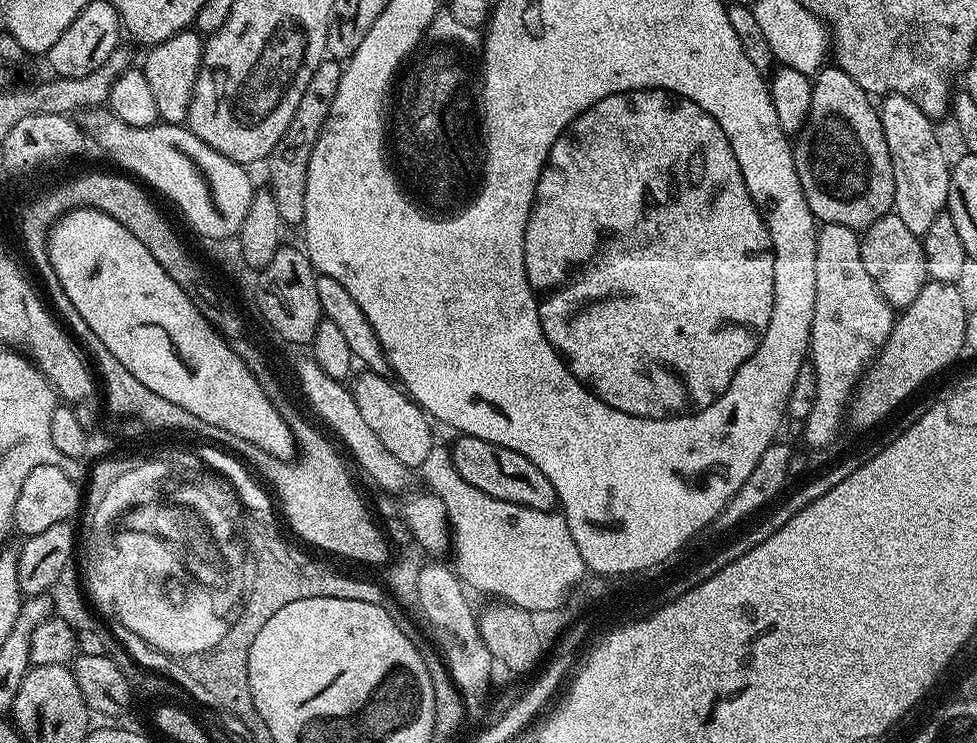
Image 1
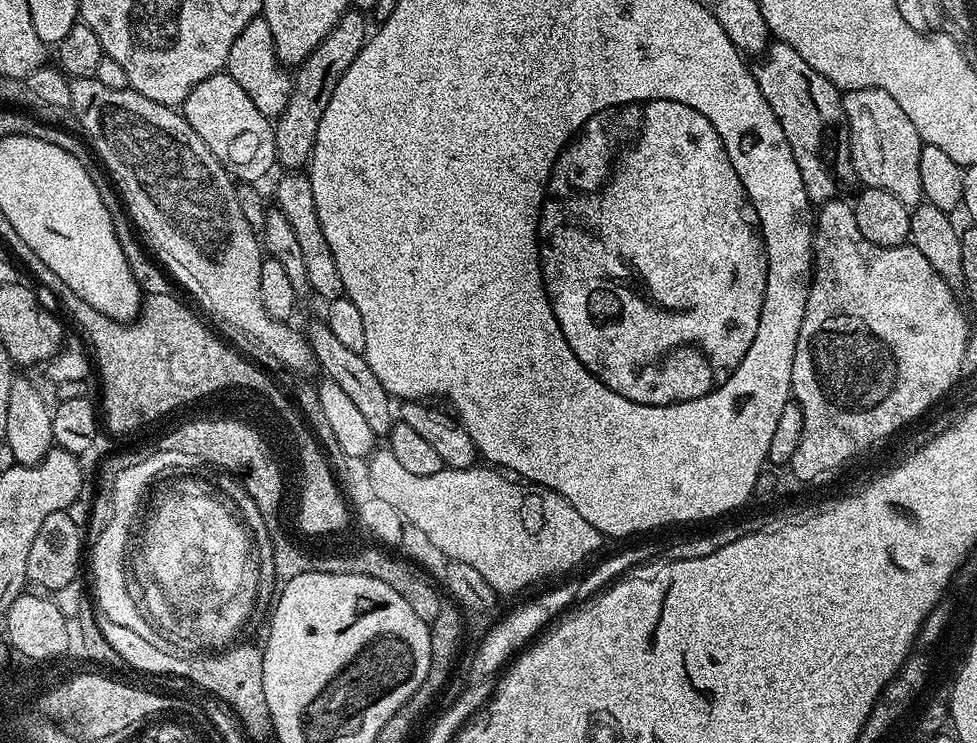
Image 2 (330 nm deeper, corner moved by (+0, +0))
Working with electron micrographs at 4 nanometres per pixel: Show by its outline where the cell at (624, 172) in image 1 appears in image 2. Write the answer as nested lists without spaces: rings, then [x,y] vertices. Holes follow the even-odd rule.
[[[642,100],[638,104],[619,104],[613,108],[601,108],[590,116],[580,131],[569,140],[568,145],[560,151],[556,165],[552,167],[552,177],[548,180],[546,195],[540,209],[538,225],[538,243],[540,246],[540,273],[544,275],[544,288],[548,291],[548,301],[554,310],[554,318],[560,327],[560,333],[566,338],[572,353],[586,366],[588,372],[594,373],[597,380],[601,380],[606,388],[614,390],[622,398],[635,404],[649,404],[650,406],[666,406],[667,404],[685,404],[699,396],[706,396],[715,392],[729,380],[730,374],[746,358],[746,350],[750,350],[750,342],[754,342],[754,334],[758,334],[758,322],[764,315],[764,295],[766,294],[766,278],[768,277],[768,255],[764,249],[762,222],[754,210],[752,201],[748,198],[748,190],[742,186],[738,174],[732,165],[732,158],[726,154],[723,140],[718,138],[714,126],[710,126],[708,117],[701,114],[699,108],[691,108],[682,102],[673,100]]]

